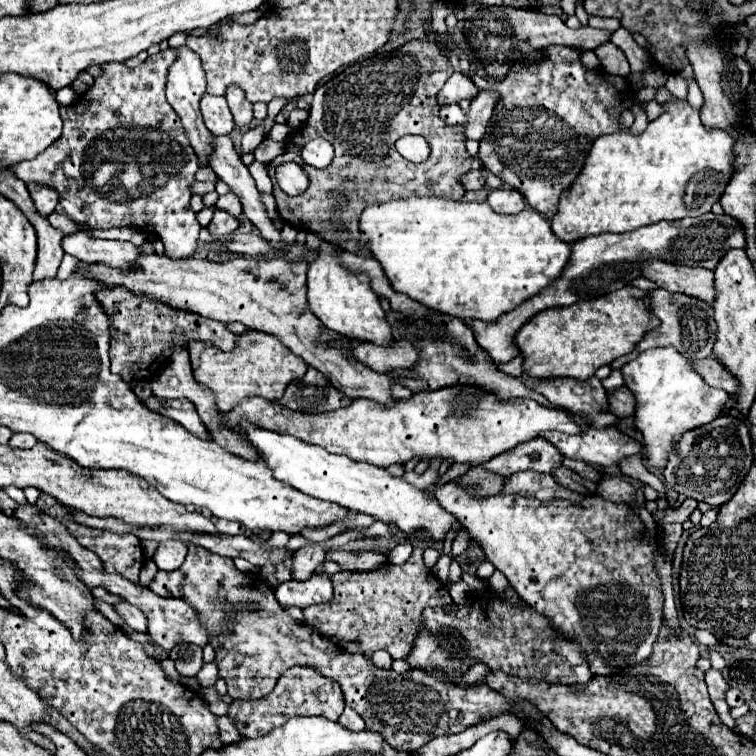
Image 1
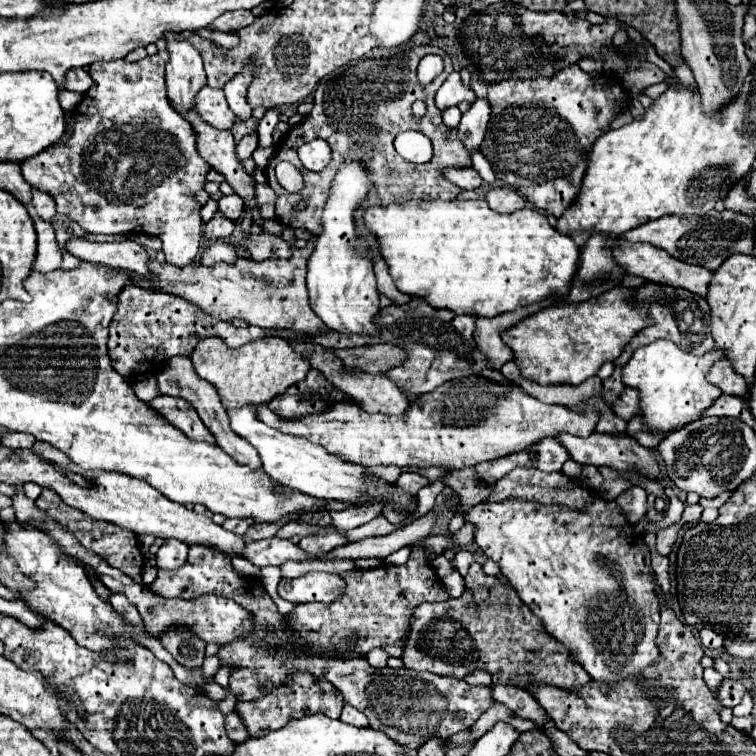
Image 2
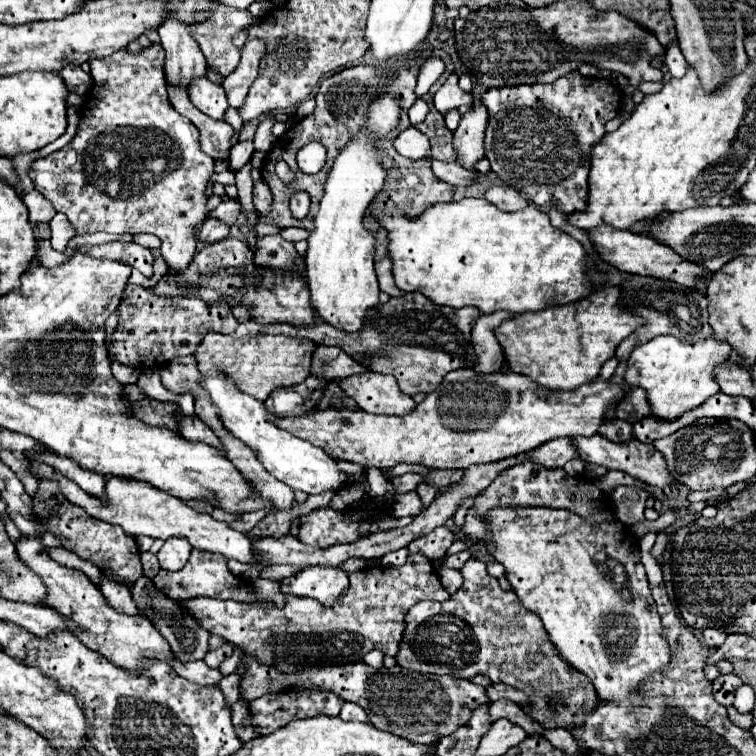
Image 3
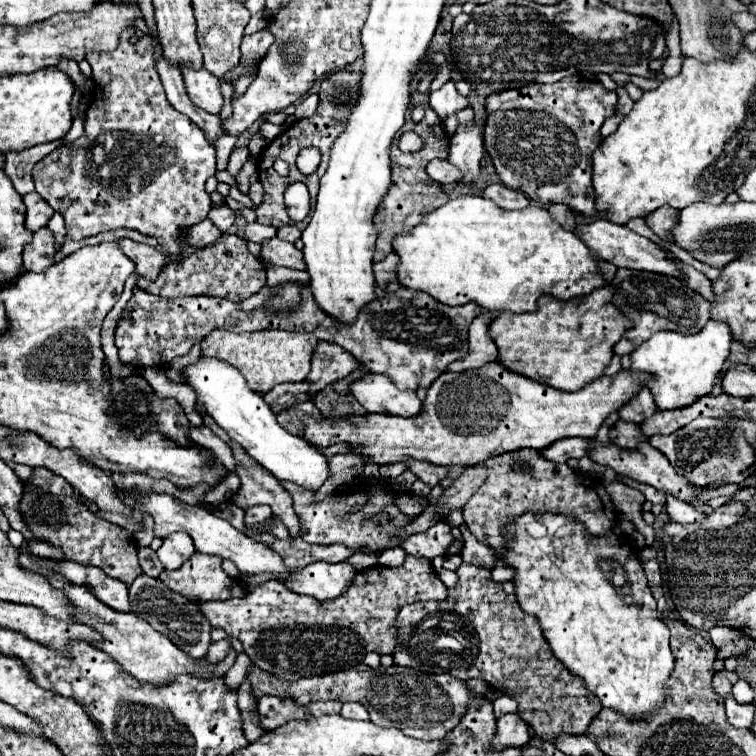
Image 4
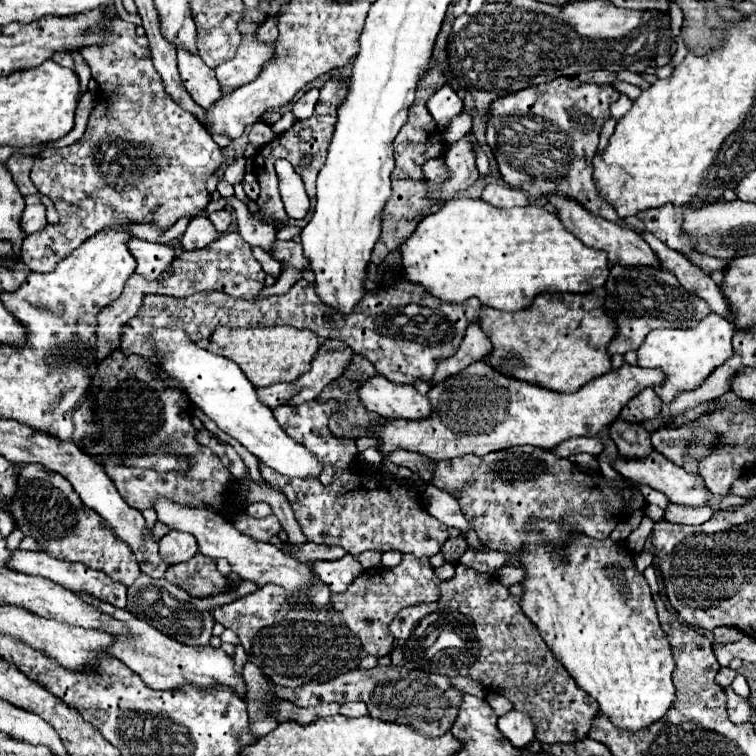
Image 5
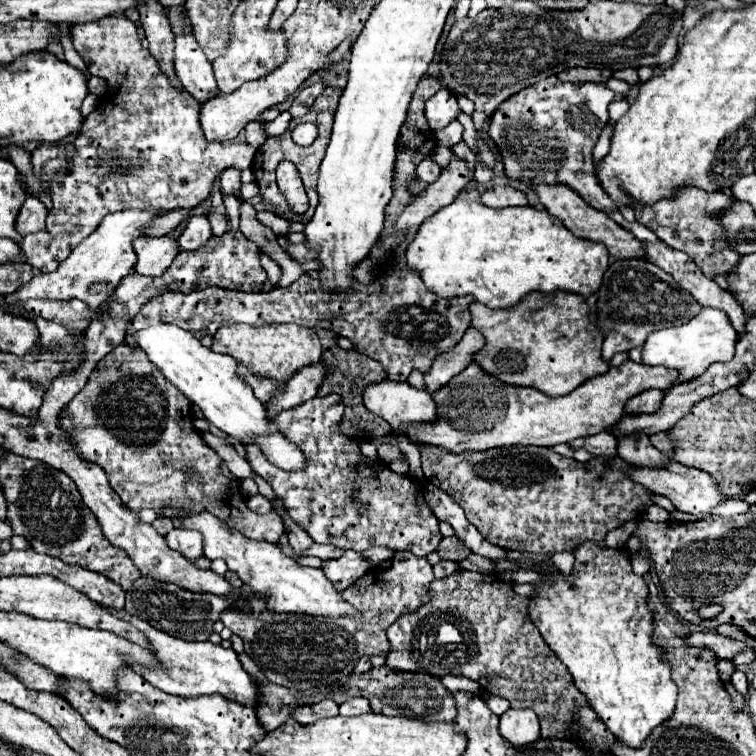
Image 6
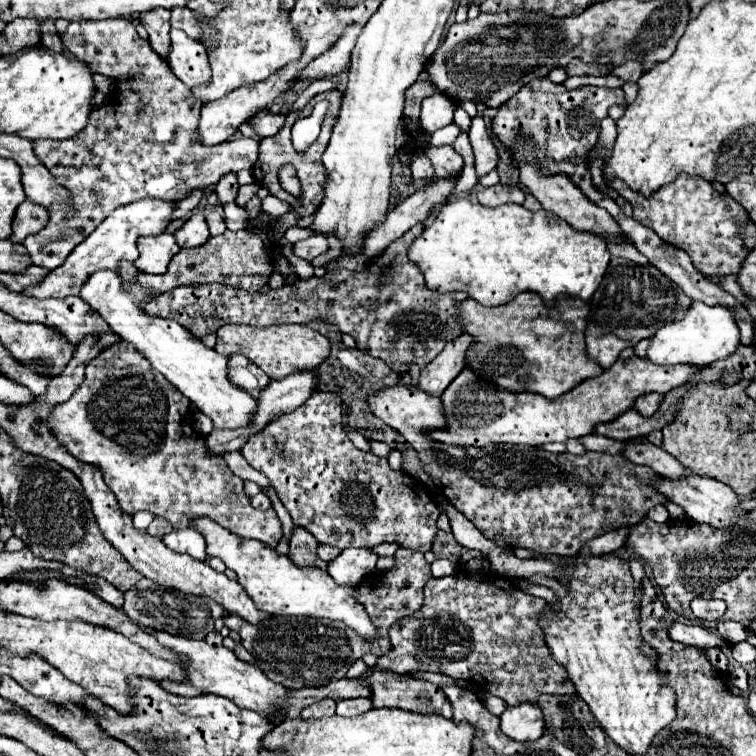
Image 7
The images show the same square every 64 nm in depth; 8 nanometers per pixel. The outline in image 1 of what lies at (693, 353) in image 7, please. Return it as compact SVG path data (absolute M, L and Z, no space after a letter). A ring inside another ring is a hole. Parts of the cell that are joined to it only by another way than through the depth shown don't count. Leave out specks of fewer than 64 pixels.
M674 348L642 352L636 360L622 366L622 376L636 398L634 426L642 434L642 456L646 456L646 464L652 468L664 468L680 436L716 420L730 398L728 392L704 384L704 380L692 372L690 362Z

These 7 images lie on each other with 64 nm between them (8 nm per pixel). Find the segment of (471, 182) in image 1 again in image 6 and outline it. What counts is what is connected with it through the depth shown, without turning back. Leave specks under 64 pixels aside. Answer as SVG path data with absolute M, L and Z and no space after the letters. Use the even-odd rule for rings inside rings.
M424 158L424 160L418 164L418 168L416 168L418 178L424 180L424 182L428 182L428 184L432 184L432 182L440 176L440 172L442 172L442 168L440 168L434 160L430 160L430 158Z

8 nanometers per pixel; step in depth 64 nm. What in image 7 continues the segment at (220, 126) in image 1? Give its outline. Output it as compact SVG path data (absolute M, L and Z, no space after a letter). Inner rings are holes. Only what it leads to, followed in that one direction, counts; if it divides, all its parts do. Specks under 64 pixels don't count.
M176 28L170 30L170 38L172 50L168 54L168 64L174 76L178 76L178 80L182 80L188 88L208 84L212 70L208 64L206 48L198 40L190 38L186 32L180 32Z

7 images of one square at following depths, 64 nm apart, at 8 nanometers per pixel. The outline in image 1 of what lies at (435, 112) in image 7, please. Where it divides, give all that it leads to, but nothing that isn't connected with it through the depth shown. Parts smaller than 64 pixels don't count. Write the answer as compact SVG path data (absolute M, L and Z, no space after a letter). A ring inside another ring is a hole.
M454 72L448 82L444 84L444 88L438 94L438 104L458 104L462 98L474 98L478 94L478 88L474 86L474 82L470 80L470 76L462 74L462 72Z

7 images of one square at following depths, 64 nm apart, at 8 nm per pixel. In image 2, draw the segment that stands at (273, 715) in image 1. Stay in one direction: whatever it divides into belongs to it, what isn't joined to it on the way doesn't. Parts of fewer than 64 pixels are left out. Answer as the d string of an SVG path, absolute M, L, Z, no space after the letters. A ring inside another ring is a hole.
M294 672L278 688L274 688L266 696L252 700L252 702L236 702L234 712L246 724L248 734L252 738L258 738L258 736L266 736L272 730L282 728L292 718L302 718L308 714L326 714L330 718L338 718L342 708L344 708L344 698L336 688L332 688L330 682L314 678L308 672Z

